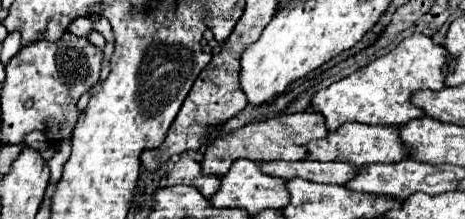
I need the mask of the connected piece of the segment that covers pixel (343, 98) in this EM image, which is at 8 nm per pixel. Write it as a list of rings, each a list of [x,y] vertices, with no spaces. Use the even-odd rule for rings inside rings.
[[[413,33],[403,39],[393,51],[357,69],[349,77],[321,89],[311,99],[311,109],[321,113],[327,121],[327,129],[335,131],[347,121],[359,121],[367,125],[403,125],[423,111],[411,103],[411,93],[417,89],[443,89],[447,75],[449,53],[445,47],[435,45],[427,35]]]

